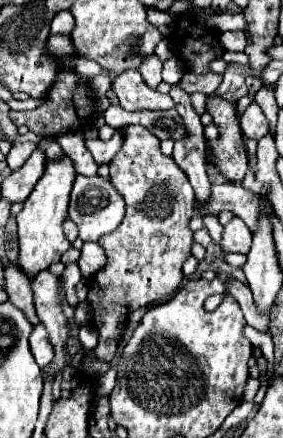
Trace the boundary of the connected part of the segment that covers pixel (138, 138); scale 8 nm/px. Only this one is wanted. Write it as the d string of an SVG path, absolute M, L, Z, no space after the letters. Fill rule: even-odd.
M127 126L125 146L109 162L109 178L123 196L127 214L121 226L113 230L113 234L105 234L99 242L105 250L107 262L93 276L93 288L89 294L97 324L95 330L99 332L99 342L93 348L93 354L107 364L111 364L123 342L127 316L143 306L167 302L181 286L181 266L191 256L193 232L189 230L189 220L195 212L193 188L173 158L161 154L159 144L161 142L143 126ZM117 288L123 290L123 296L117 294L111 302L105 300L105 294Z

